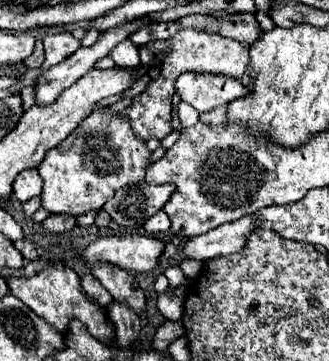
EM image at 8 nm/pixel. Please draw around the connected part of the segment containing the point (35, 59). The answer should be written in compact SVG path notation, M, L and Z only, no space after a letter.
M37 38L35 50L33 50L33 54L25 60L25 66L27 66L27 68L41 68L41 64L43 64L43 44L41 44L41 38Z

